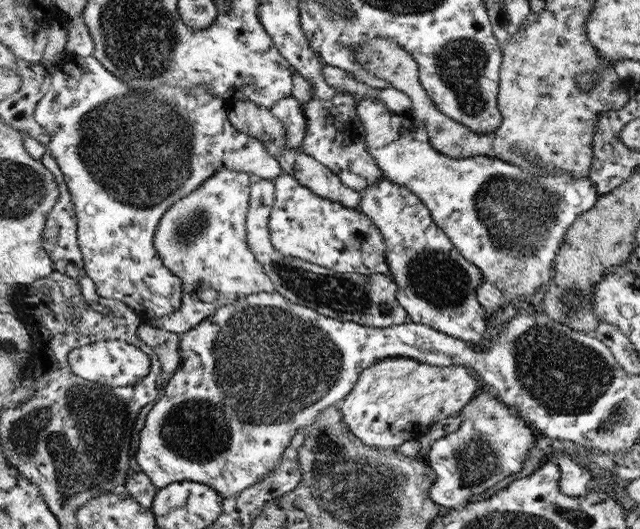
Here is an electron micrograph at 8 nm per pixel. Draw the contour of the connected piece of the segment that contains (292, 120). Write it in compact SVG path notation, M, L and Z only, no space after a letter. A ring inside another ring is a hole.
M291 96L280 99L273 107L269 107L269 111L284 123L286 129L286 147L281 148L295 149L301 146L306 132L306 118L301 103Z

